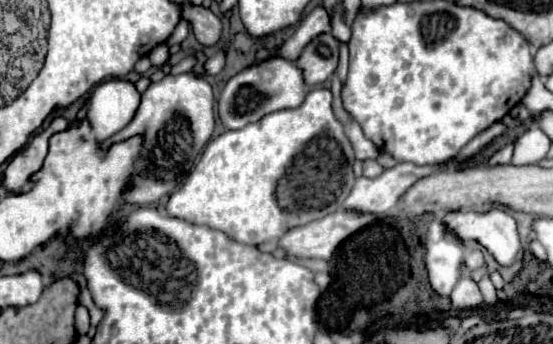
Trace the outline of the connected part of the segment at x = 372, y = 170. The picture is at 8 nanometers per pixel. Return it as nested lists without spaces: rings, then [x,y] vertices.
[[[365,160],[363,162],[363,176],[377,178],[381,172],[383,172],[383,166],[377,160]]]

